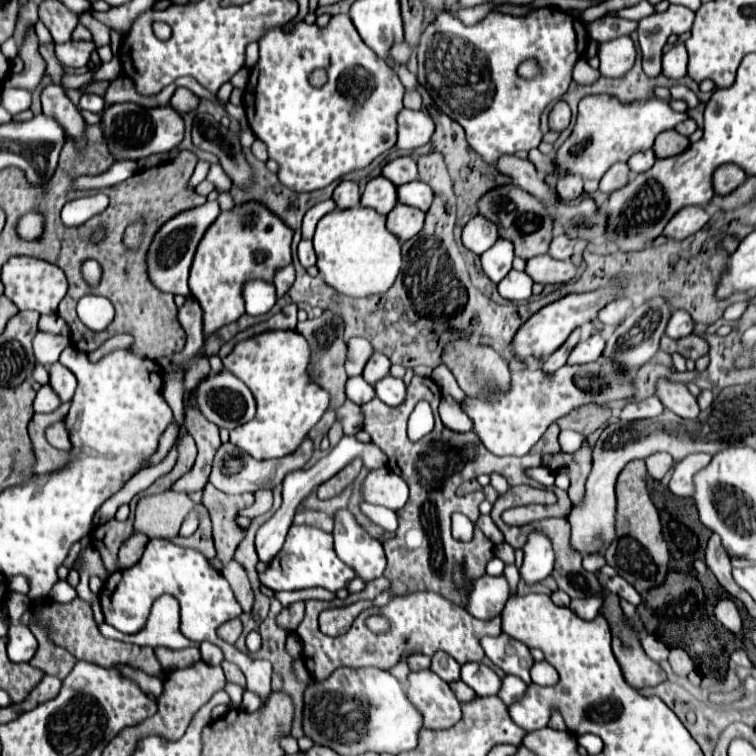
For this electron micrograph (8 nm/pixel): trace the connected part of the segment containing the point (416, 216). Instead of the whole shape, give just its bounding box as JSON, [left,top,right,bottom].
[386,203,424,241]

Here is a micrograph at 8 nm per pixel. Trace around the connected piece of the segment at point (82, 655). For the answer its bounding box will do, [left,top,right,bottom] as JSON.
[38,599,162,675]

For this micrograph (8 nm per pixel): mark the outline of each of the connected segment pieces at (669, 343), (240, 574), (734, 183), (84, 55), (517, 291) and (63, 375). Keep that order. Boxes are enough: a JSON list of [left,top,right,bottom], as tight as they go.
[[660,333,708,361],[222,561,254,613],[714,163,746,195],[56,41,94,67],[496,269,534,301],[50,363,76,401]]

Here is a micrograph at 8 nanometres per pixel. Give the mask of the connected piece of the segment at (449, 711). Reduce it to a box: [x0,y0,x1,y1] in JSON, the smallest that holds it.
[406,669,462,729]

